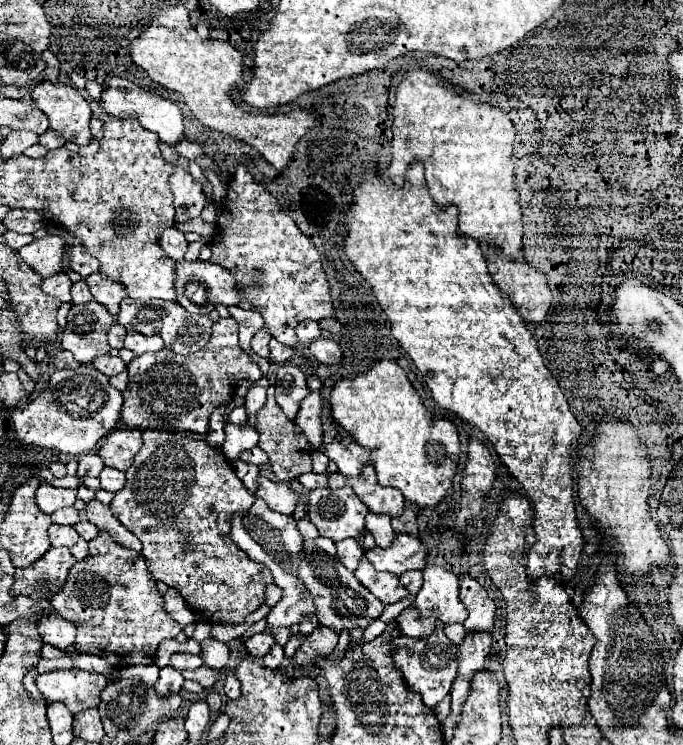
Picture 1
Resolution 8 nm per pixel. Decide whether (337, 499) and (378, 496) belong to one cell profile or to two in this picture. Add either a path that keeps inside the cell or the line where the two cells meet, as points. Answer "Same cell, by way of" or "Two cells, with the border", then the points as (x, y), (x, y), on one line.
Two cells, with the border (327, 487), (337, 490), (344, 486), (350, 486), (356, 493), (356, 496), (369, 508), (369, 512)

